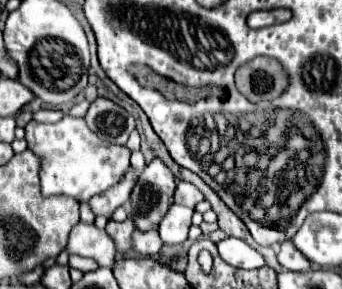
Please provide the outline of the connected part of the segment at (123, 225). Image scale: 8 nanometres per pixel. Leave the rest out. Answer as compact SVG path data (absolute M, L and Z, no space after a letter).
M130 218L124 220L124 222L108 220L106 232L114 240L114 246L116 246L118 254L122 254L122 256L130 254L130 250L132 250L132 232L134 232L134 222Z

